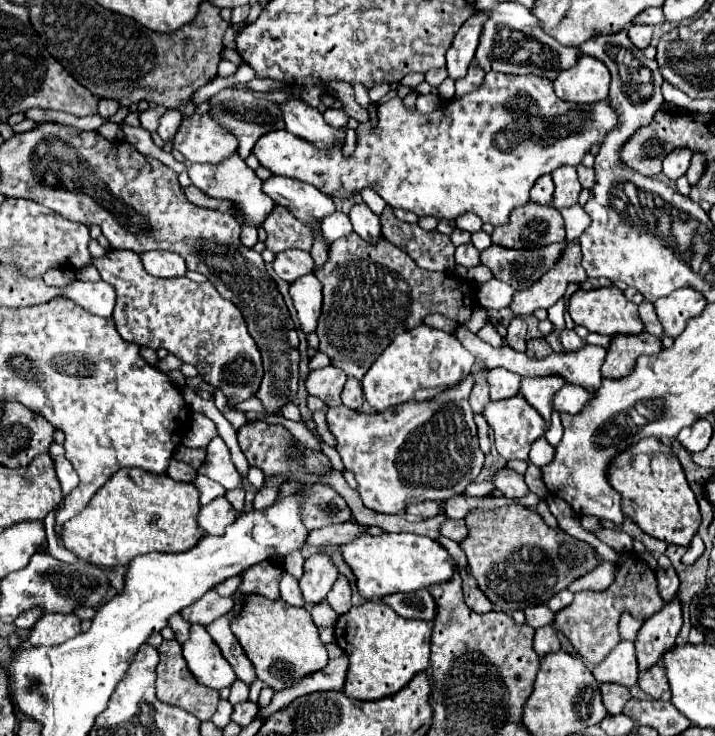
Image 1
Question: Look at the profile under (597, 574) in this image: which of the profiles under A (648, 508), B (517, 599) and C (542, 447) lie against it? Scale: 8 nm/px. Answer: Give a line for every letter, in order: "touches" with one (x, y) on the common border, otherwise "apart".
A: apart
B: touches (584, 574)
C: apart

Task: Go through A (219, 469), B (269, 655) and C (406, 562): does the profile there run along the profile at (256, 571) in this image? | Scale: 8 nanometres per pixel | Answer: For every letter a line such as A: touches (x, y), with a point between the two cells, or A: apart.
A: apart
B: touches (257, 594)
C: apart

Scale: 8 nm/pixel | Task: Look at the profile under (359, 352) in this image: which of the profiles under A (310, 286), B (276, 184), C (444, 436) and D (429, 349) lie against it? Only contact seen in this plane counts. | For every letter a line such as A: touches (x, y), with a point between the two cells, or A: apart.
A: touches (321, 299)
B: touches (326, 259)
C: apart
D: touches (386, 347)

